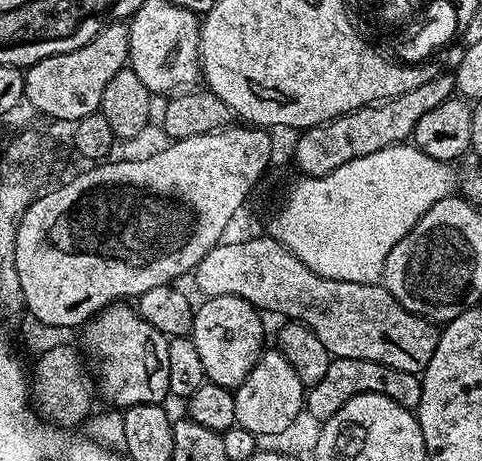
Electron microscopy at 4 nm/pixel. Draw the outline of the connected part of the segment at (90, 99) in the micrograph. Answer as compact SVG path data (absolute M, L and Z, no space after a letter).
M108 24L86 46L66 54L54 54L27 65L24 74L24 98L27 107L37 108L52 120L75 122L100 111L102 93L118 70L128 64L128 25Z

